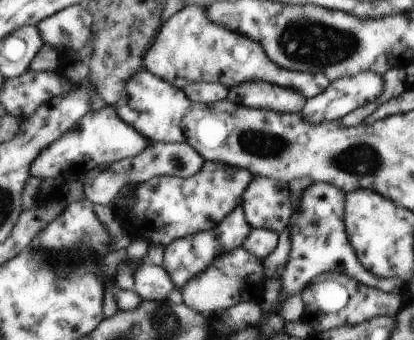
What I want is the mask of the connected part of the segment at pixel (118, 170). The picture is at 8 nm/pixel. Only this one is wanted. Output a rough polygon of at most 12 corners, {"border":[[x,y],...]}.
{"border":[[150,141],[83,185],[110,205],[124,187],[160,176],[192,177],[203,154],[186,142]]}

